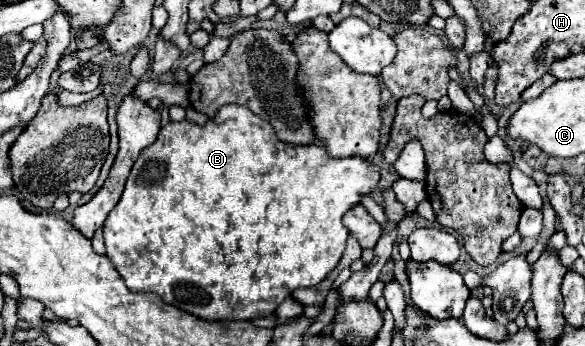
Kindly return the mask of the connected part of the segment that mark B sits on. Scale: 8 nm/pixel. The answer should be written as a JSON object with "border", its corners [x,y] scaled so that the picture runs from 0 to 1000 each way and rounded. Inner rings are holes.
{"border":[[[391,301],[383,306],[362,347],[356,347],[352,364],[335,364],[318,347],[284,358],[274,376],[267,410],[239,439],[215,520],[215,543],[205,566],[205,584],[195,595],[195,607],[185,618],[178,642],[181,740],[188,746],[195,775],[202,775],[202,786],[215,809],[215,827],[226,844],[270,850],[284,879],[297,879],[308,896],[328,902],[332,913],[342,913],[349,925],[393,925],[393,919],[431,925],[444,913],[462,913],[506,832],[540,827],[547,809],[554,809],[554,798],[561,798],[561,786],[568,786],[568,775],[574,775],[574,763],[588,734],[595,688],[591,659],[585,653],[585,624],[595,601],[615,584],[619,561],[632,561],[643,543],[646,514],[650,514],[646,486],[615,462],[612,451],[568,457],[554,439],[554,428],[540,416],[526,422],[485,416],[472,399],[468,370],[455,347],[444,347],[417,306]]]}

